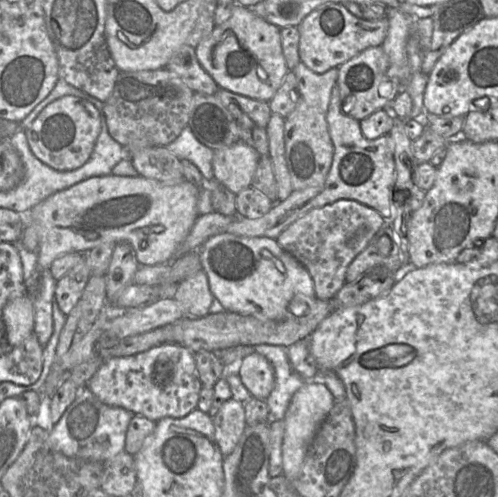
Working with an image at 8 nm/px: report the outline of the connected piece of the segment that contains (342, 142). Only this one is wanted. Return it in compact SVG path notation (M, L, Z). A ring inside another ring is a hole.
M337 85L331 91L327 112L328 131L333 143L333 161L325 182L320 186L294 190L284 201L275 202L262 217L249 219L236 216L226 227L225 233L242 237L277 237L298 218L312 209L321 208L339 199L352 199L378 211L385 220L393 220L391 192L395 182L395 162L392 140L383 135L375 140L366 139L360 129L360 121L342 111Z

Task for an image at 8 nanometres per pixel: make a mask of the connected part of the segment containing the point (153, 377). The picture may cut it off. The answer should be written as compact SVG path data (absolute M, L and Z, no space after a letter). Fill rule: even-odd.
M164 343L132 356L105 360L86 386L102 403L124 408L157 422L162 418L183 418L197 408L202 388L196 369L194 352L177 343Z

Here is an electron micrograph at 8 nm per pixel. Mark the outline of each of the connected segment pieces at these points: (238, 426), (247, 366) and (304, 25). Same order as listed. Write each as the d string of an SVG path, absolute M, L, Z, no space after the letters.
M231 398L224 402L212 418L215 440L223 456L230 455L237 446L245 427L244 403Z
M252 353L236 366L240 380L252 397L266 400L275 386L274 369L267 358L259 353Z
M327 3L312 11L298 26L300 61L311 71L323 74L339 67L369 47L381 46L389 28L386 17L366 20L351 14L344 4Z

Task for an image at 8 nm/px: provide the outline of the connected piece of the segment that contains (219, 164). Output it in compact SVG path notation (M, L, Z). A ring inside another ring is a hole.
M238 141L213 151L214 180L222 183L235 195L251 186L260 159L259 153L254 148Z

